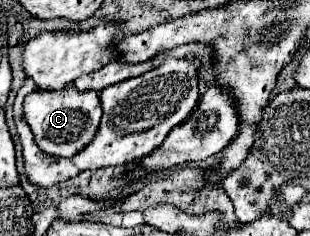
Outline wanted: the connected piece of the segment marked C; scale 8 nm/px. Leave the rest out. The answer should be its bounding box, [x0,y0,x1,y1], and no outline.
[23,83,103,157]

